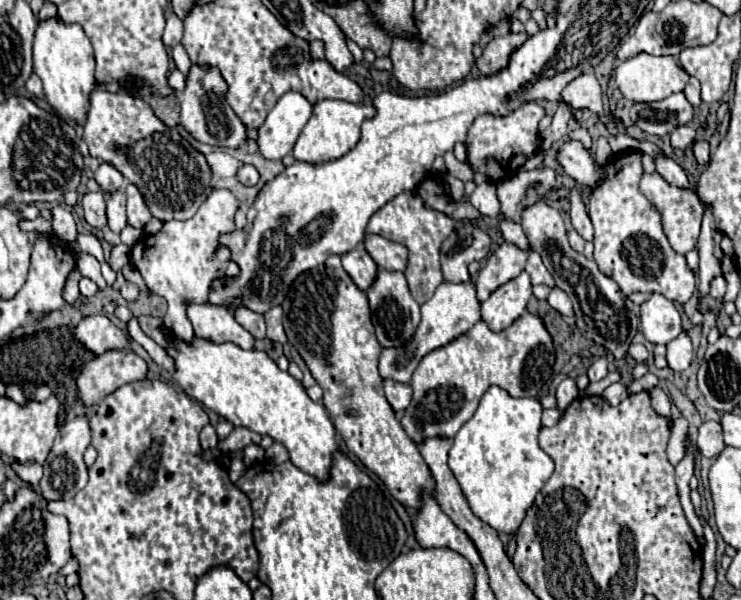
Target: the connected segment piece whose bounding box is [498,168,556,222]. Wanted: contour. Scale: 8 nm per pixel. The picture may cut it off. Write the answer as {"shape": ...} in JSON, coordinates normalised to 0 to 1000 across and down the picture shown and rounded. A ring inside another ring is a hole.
{"shape":[[[745,280],[731,283],[707,283],[686,297],[672,310],[672,330],[677,340],[677,353],[686,367],[699,370],[699,357],[704,343],[715,343],[715,337],[731,333],[750,307],[750,293]]]}

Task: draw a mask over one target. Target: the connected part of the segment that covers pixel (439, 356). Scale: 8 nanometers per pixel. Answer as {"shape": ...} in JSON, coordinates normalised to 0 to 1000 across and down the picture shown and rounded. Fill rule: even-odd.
{"shape":[[[710,523],[688,547],[664,553],[653,537],[640,540],[623,563],[607,570],[596,583],[586,583],[570,597],[556,627],[556,670],[545,683],[543,713],[556,737],[570,740],[578,730],[610,730],[626,703],[640,693],[650,657],[661,643],[675,643],[691,663],[723,663],[731,640],[742,633],[748,607],[745,563],[731,530]]]}

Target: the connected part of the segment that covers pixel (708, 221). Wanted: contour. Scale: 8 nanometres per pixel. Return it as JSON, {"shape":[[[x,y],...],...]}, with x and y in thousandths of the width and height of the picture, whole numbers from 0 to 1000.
{"shape":[[[950,343],[950,363],[947,363],[947,387],[942,397],[942,420],[945,420],[945,490],[953,490],[958,483],[958,467],[969,457],[972,450],[972,433],[974,433],[974,417],[972,417],[972,400],[974,390],[966,380],[961,347]]]}

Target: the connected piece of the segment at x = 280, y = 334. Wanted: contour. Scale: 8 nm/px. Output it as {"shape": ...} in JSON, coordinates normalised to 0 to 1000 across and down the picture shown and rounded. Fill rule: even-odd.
{"shape":[[[370,510],[364,520],[356,523],[359,543],[362,543],[362,563],[378,573],[386,573],[386,557],[381,538],[382,515],[378,510]]]}

